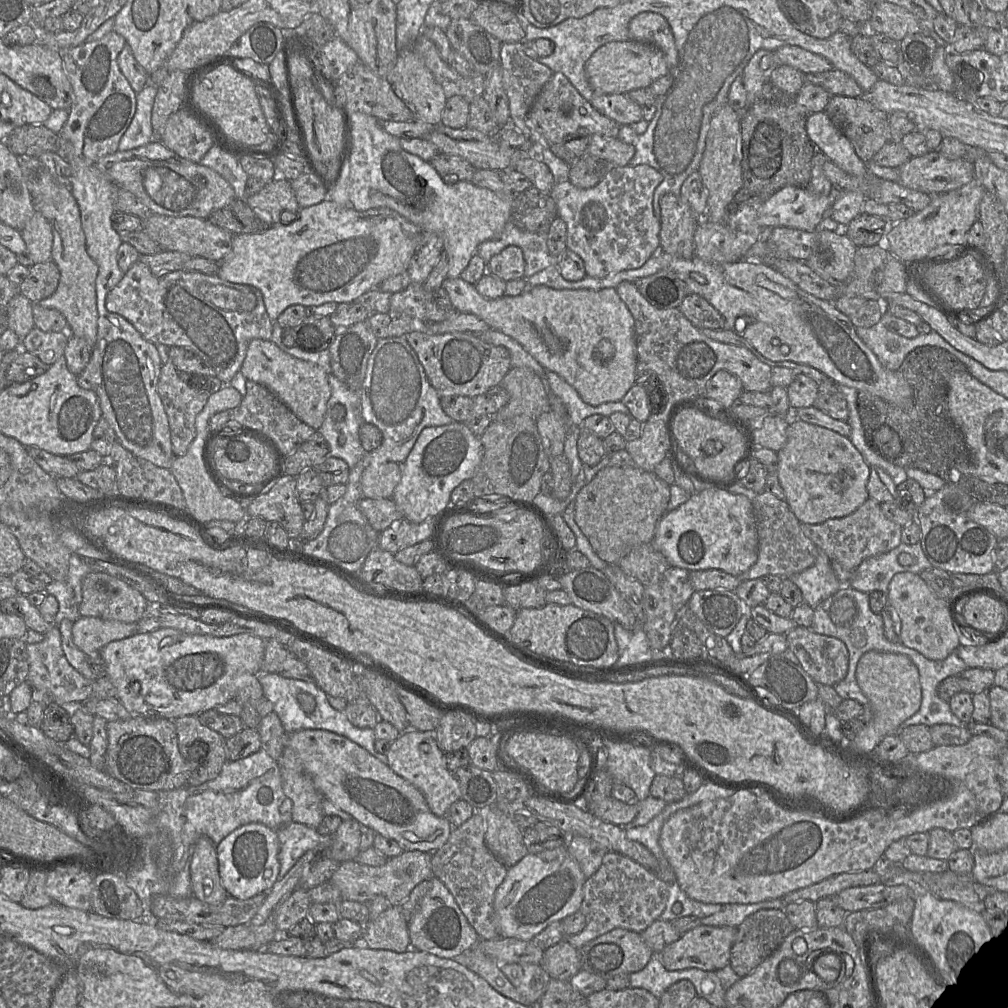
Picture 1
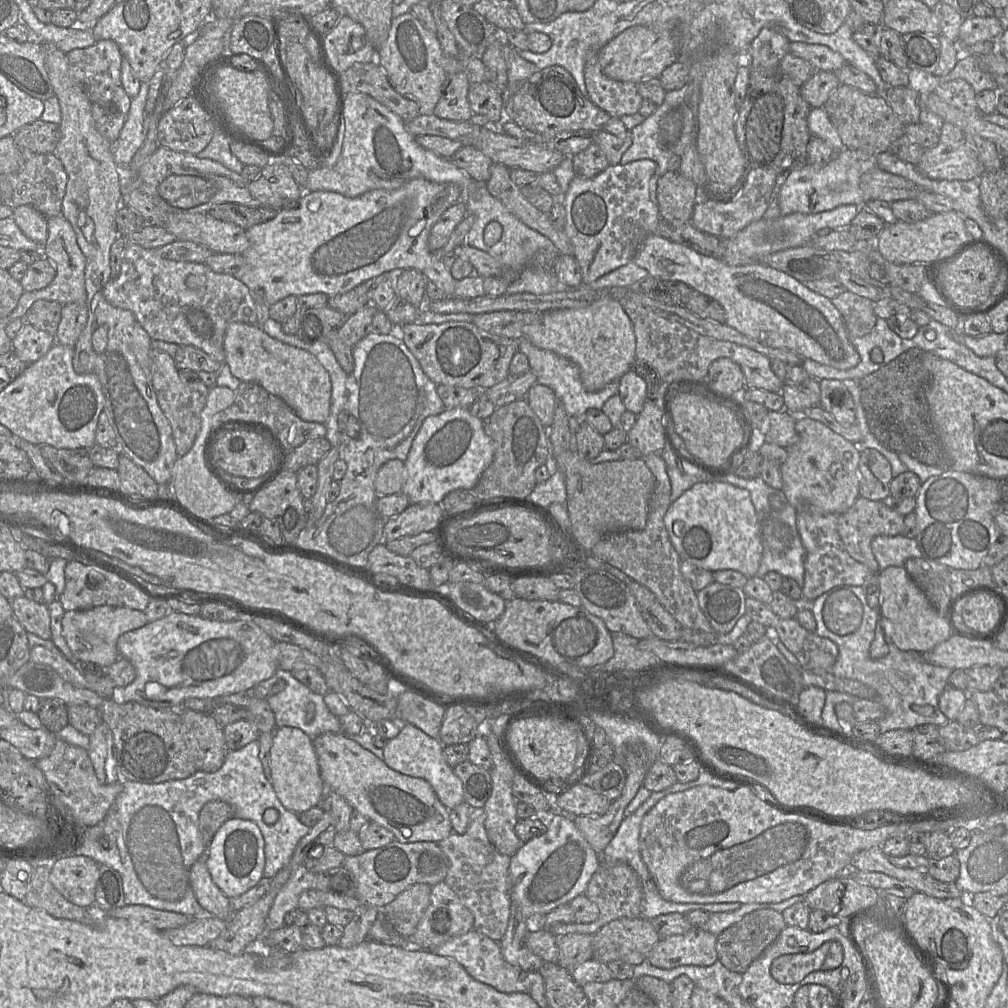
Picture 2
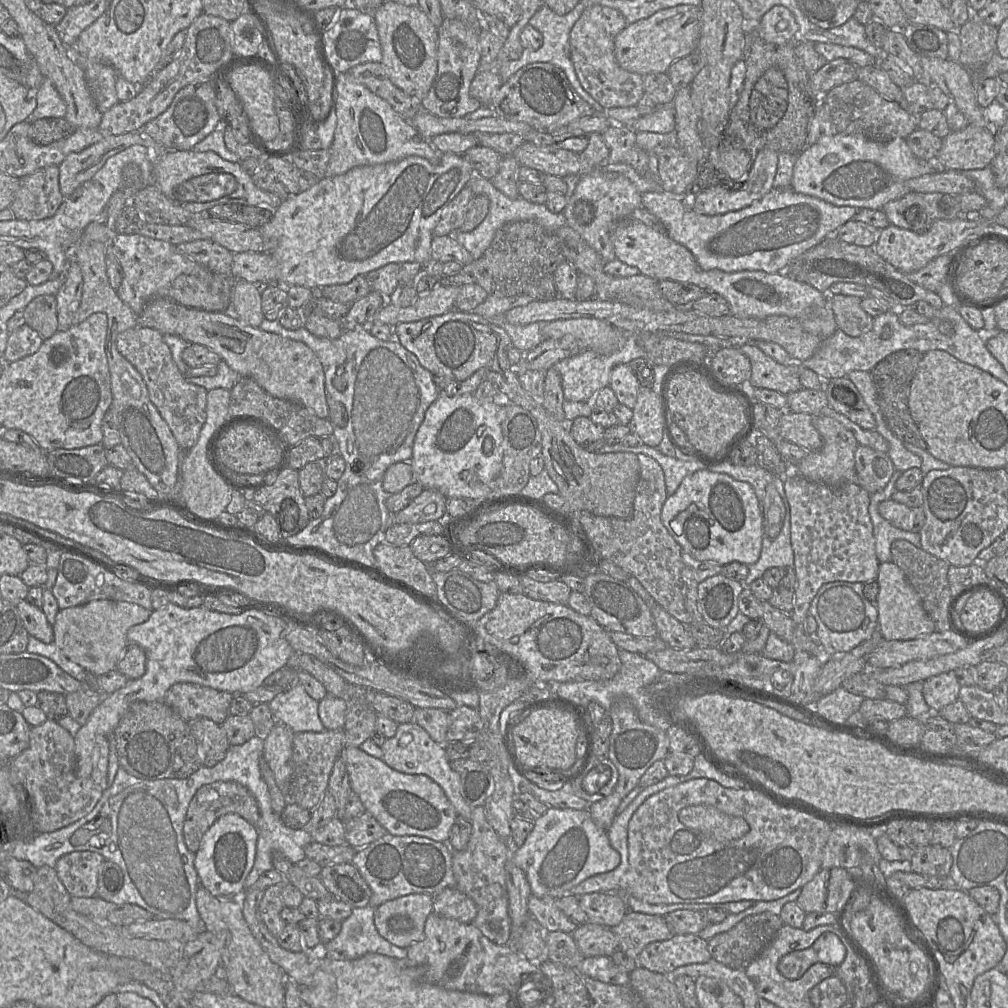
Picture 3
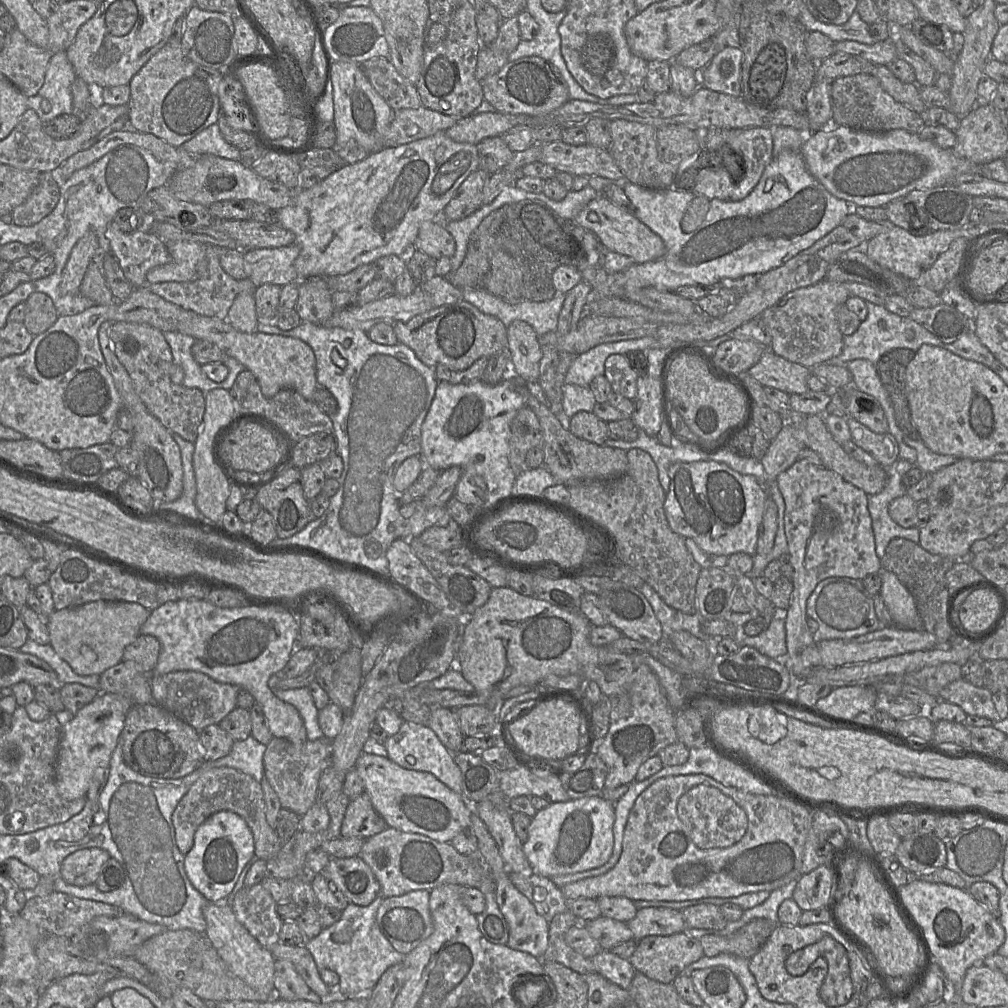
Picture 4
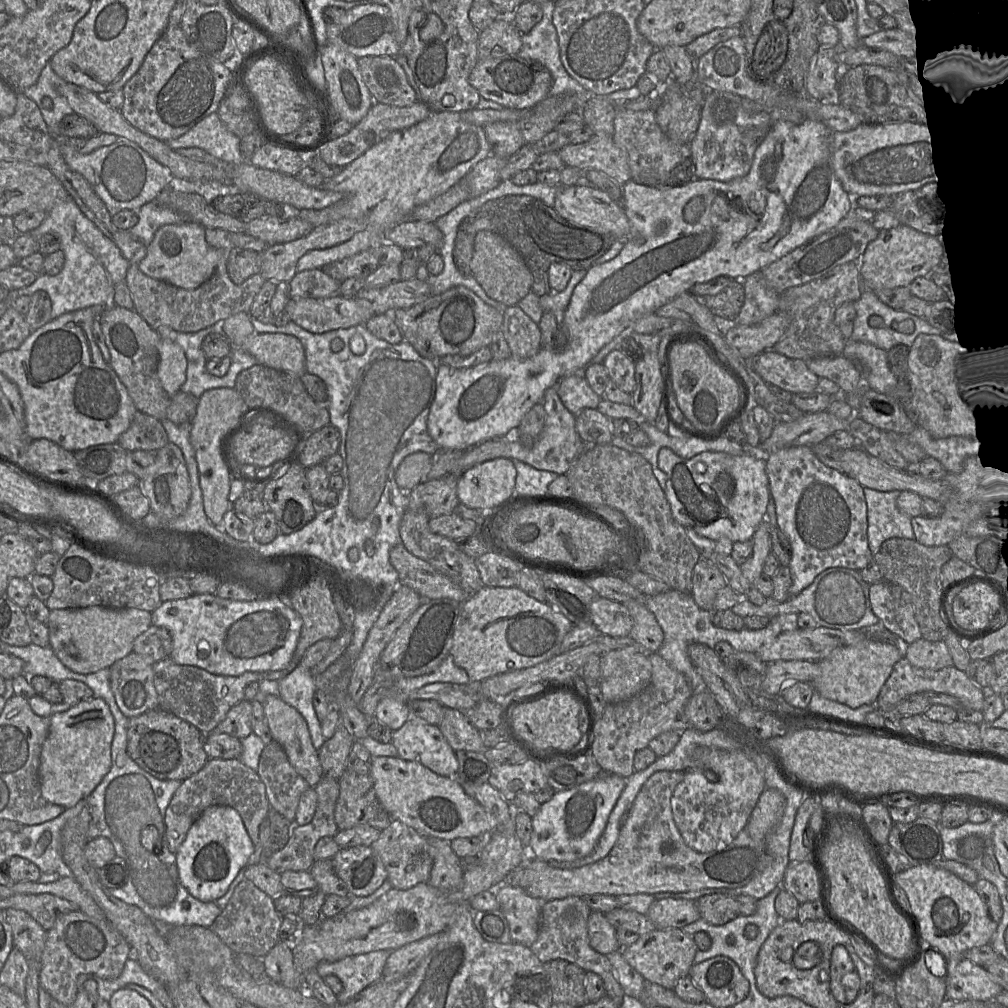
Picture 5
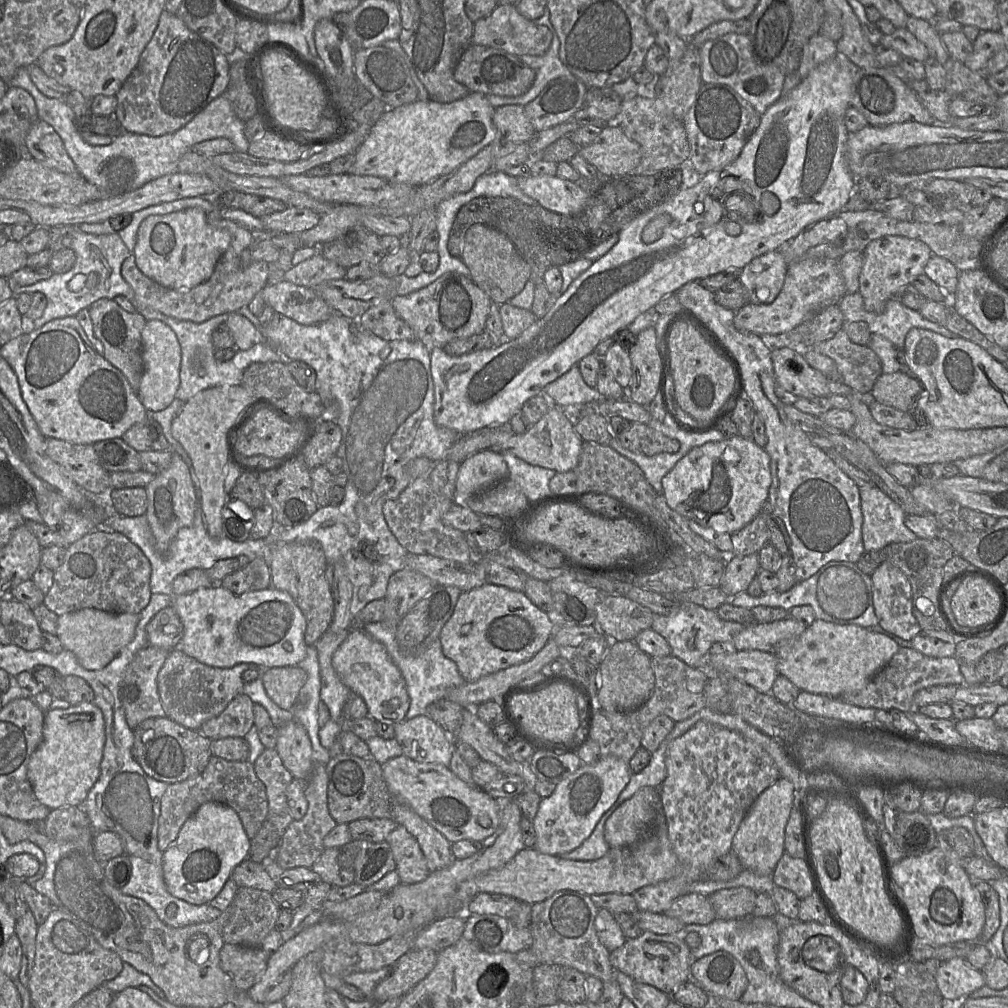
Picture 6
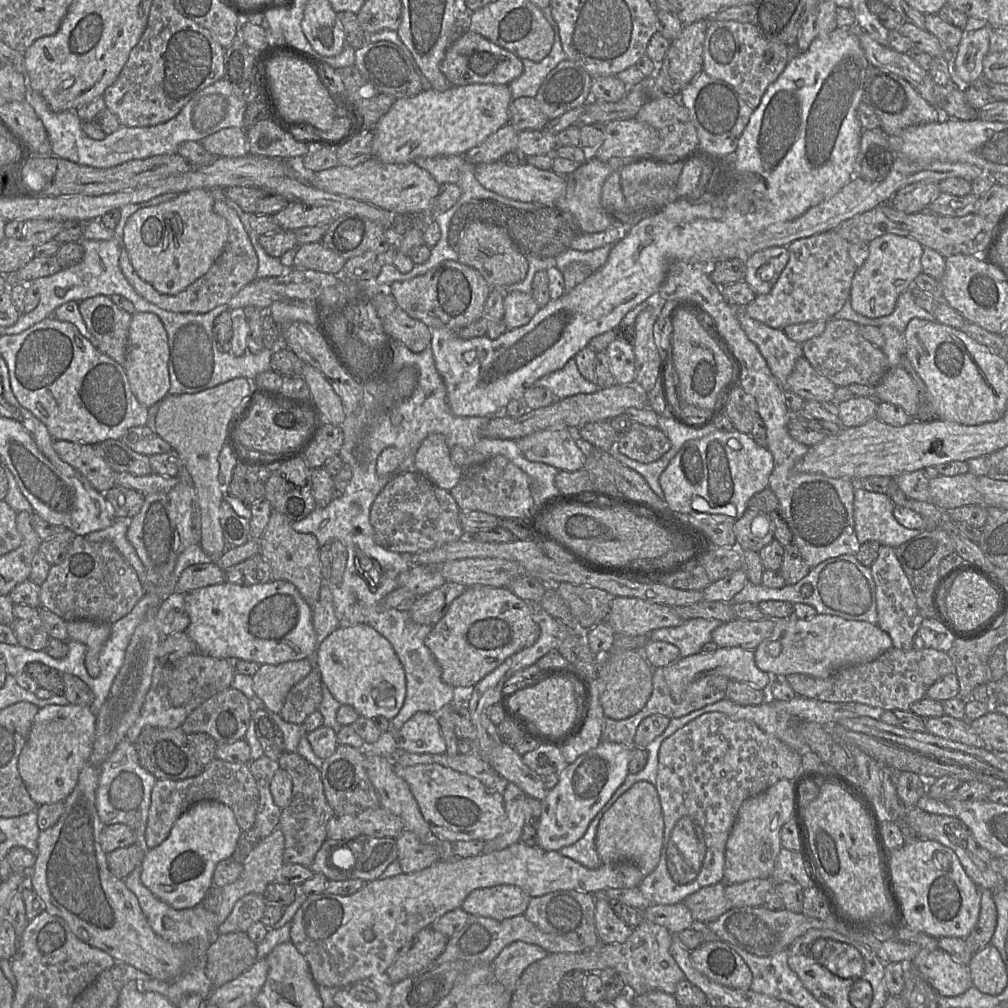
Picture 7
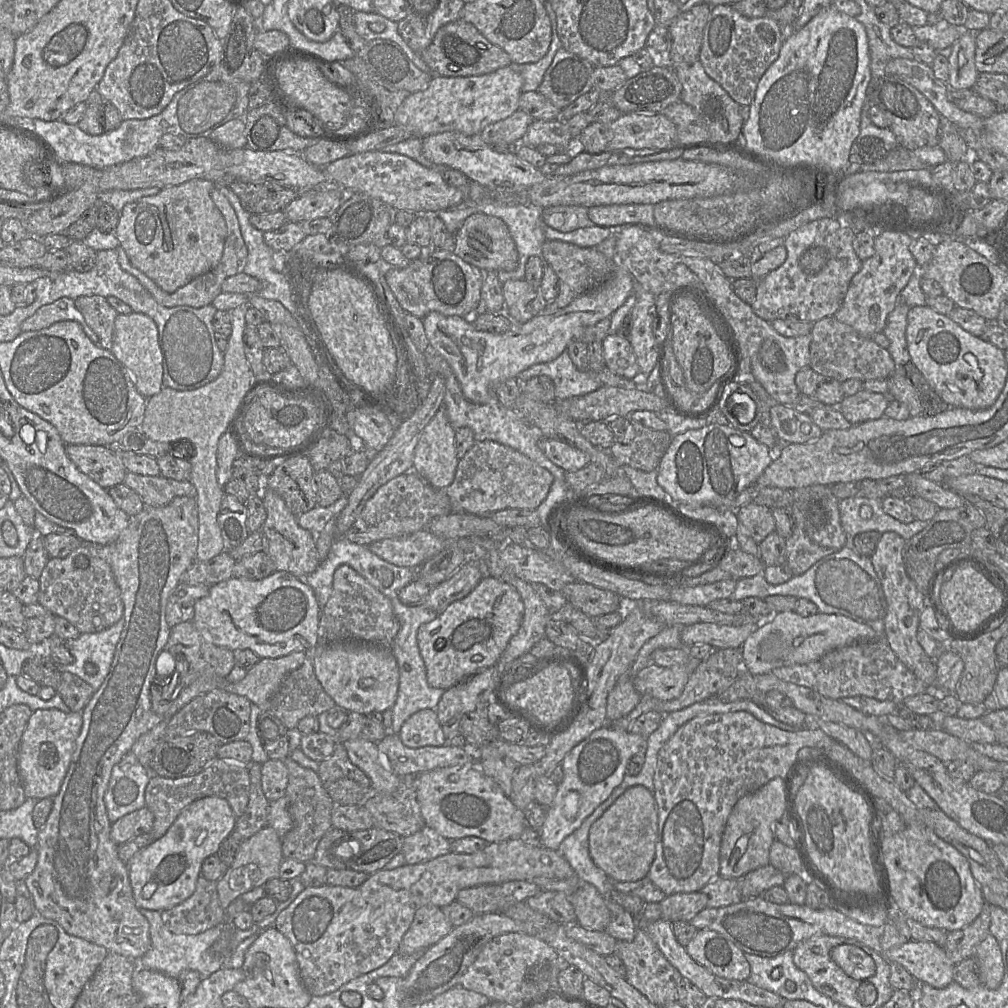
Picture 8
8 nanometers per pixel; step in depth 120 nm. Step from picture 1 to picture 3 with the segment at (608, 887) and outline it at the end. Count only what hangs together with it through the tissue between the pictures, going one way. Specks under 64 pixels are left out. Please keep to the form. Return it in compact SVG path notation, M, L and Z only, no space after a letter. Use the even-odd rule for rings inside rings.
M531 895L528 899L528 910L545 932L561 931L571 934L578 927L557 907L556 899L552 897L538 898Z

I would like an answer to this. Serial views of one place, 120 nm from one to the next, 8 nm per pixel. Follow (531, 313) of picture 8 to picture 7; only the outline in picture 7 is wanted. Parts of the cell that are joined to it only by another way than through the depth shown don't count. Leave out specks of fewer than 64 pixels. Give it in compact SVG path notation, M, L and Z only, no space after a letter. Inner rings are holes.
M512 291L504 296L504 317L508 329L528 324L540 309L531 293Z

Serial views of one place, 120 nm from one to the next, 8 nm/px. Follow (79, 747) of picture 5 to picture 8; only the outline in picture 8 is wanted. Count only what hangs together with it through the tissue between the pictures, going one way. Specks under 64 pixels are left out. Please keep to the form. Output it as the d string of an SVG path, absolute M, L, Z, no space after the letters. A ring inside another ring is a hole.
M37 709L31 715L18 751L18 773L26 798L54 798L60 791L83 725L82 712Z

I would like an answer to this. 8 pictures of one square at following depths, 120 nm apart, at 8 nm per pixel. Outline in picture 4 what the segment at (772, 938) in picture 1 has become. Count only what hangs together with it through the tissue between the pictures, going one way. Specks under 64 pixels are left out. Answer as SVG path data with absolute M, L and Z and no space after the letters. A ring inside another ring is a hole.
M756 918L727 936L704 935L699 940L707 957L725 953L751 959L765 944L779 924L768 919Z

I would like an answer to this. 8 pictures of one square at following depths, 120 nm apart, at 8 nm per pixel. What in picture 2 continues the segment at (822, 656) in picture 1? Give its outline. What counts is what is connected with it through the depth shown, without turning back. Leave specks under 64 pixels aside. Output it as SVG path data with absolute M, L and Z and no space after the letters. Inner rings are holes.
M781 618L775 627L767 628L774 628L781 642L797 657L801 668L831 671L838 657L838 646L832 640L821 637L816 632L808 631L796 618Z

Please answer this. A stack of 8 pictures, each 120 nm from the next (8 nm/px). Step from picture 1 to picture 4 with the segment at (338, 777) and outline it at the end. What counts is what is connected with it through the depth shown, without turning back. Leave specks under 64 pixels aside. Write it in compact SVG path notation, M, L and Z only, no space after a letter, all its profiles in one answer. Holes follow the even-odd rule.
M367 753L359 756L355 769L363 781L364 791L387 827L451 843L458 833L470 826L470 808L458 794L429 772L404 769L388 757Z

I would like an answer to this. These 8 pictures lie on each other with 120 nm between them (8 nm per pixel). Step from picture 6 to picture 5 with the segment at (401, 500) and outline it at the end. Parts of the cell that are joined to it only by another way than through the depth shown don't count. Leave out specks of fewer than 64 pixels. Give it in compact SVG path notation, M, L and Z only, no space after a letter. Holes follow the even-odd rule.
M407 509L399 527L403 545L410 553L428 562L437 571L460 586L469 596L475 594L484 586L475 565L475 559L462 552L456 541L431 532L429 521L430 517L424 511Z

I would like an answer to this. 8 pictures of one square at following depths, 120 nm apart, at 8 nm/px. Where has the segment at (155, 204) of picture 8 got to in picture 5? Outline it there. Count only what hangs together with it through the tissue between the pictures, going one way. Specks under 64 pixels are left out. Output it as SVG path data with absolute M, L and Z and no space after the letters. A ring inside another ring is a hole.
M194 221L161 226L147 246L146 256L138 264L139 269L151 278L179 288L198 288L210 279L220 260L220 252L207 243L205 230Z

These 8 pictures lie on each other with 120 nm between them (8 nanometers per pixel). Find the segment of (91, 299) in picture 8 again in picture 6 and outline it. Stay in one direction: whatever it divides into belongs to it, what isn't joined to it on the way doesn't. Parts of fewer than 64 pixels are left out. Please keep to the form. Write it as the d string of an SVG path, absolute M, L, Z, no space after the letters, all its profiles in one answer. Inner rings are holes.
M102 298L88 308L95 336L104 346L103 357L119 369L137 392L143 374L141 331L146 319L138 312L128 313L114 300Z

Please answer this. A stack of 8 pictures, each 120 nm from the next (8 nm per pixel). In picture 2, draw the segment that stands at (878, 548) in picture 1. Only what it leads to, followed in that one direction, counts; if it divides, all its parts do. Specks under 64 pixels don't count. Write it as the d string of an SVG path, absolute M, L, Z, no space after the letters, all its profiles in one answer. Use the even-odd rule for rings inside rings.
M860 496L838 519L838 533L848 554L875 574L879 573L879 565L871 548L873 538L879 535L896 536L903 534L903 531L904 516L889 508L884 501L869 500Z

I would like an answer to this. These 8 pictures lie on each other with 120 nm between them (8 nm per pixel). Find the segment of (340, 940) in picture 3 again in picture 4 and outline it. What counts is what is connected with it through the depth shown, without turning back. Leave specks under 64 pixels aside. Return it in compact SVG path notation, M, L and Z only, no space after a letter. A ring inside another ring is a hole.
M379 893L368 906L349 903L337 922L322 929L316 937L306 939L305 947L313 956L318 970L329 969L340 977L339 984L330 987L330 998L323 1000L346 999L365 995L370 992L390 966L404 961L405 955L394 949L377 924L376 913L383 899L384 897ZM347 928L351 928L353 931L351 940L347 943L335 942L333 935Z

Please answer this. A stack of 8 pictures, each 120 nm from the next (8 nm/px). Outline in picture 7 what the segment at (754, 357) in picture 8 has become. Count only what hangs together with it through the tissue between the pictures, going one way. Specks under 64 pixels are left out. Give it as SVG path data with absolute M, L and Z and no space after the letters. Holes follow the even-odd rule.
M744 307L734 309L744 332L758 347L772 374L784 389L796 361L803 356L803 345L791 340L782 329L772 328L751 318Z

